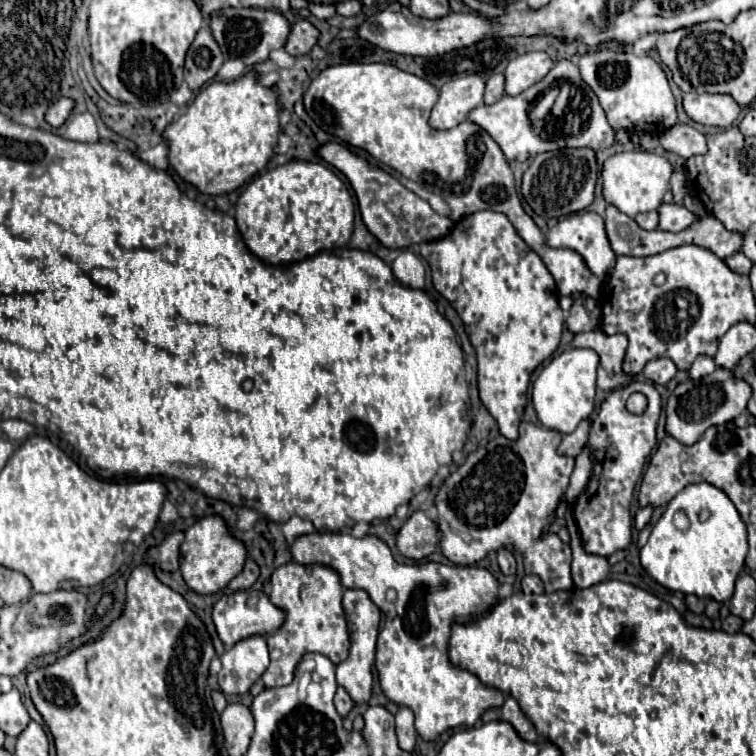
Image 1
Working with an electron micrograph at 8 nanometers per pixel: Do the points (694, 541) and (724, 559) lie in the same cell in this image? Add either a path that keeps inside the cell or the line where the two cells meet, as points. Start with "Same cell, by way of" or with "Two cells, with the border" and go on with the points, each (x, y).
Same cell, by way of (710, 550)

